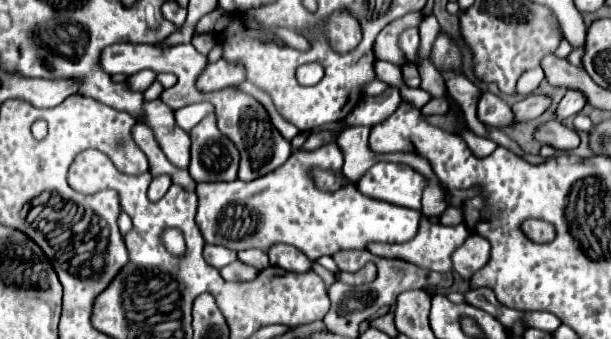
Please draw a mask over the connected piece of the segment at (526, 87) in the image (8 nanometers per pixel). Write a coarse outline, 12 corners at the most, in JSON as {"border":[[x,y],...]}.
{"border":[[531,68],[519,78],[517,94],[523,96],[543,80],[541,68]]}

